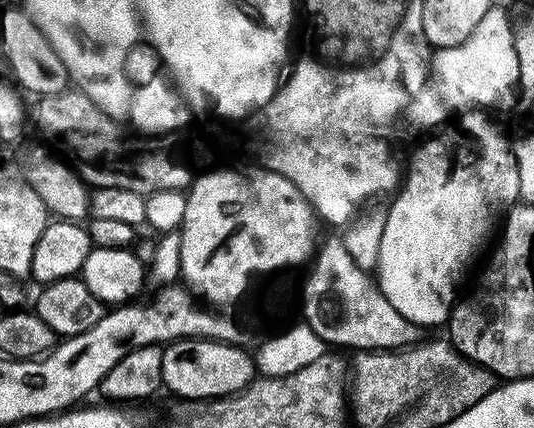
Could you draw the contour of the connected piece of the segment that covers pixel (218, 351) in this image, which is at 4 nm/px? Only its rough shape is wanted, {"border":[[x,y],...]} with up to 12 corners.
{"border":[[171,340],[161,382],[183,400],[234,396],[254,357],[224,340]]}

